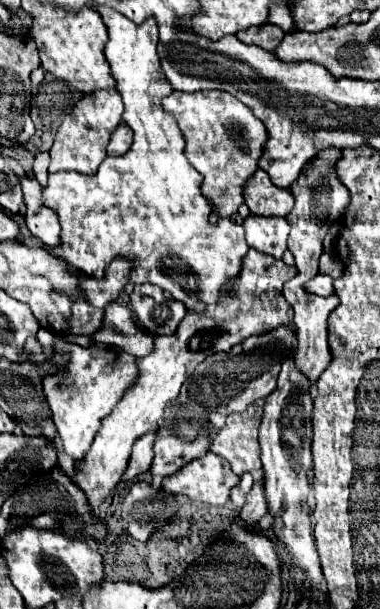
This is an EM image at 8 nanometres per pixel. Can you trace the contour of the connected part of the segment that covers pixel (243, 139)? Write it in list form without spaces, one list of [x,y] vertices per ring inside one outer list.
[[[175,90],[163,98],[163,110],[173,114],[179,122],[179,128],[187,140],[187,158],[197,172],[203,174],[201,192],[213,206],[209,222],[217,224],[219,218],[231,218],[245,202],[243,190],[247,180],[259,168],[263,146],[269,138],[265,124],[253,116],[249,106],[233,98],[229,92],[219,90],[213,90],[213,98],[209,92],[187,94]]]

